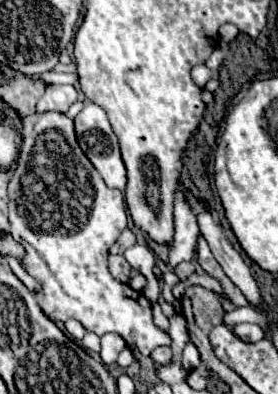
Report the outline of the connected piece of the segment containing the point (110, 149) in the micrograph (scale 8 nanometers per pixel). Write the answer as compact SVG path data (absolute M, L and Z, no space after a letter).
M85 100L83 102L83 110L73 118L73 124L75 124L75 134L77 134L77 142L79 142L81 150L91 160L91 164L97 168L97 172L103 176L105 184L109 188L117 188L117 190L123 192L127 183L127 170L125 170L125 164L121 160L117 136L111 130L111 124L107 120L105 110L101 106L93 104L91 100Z

